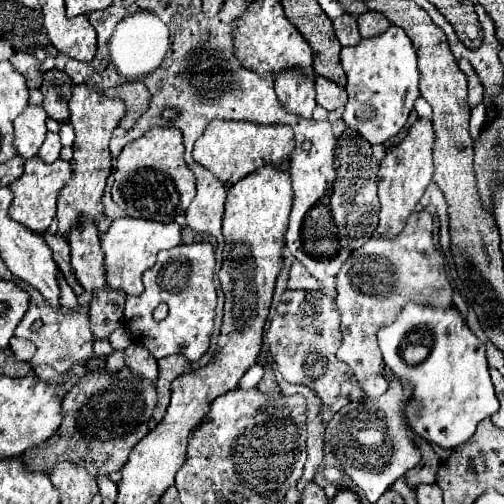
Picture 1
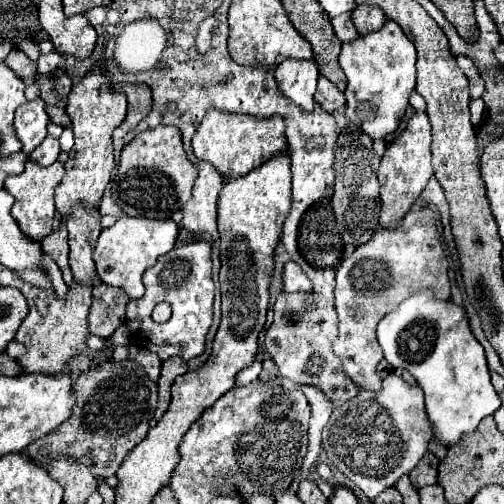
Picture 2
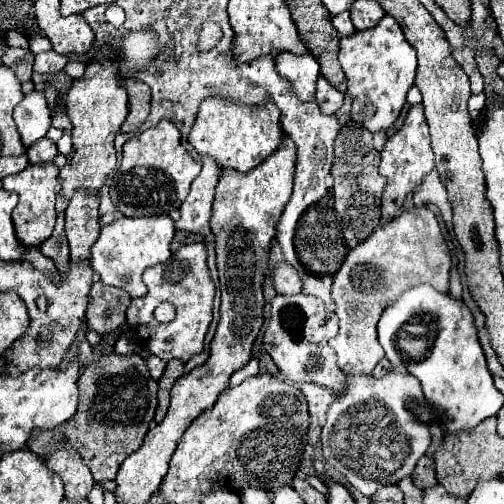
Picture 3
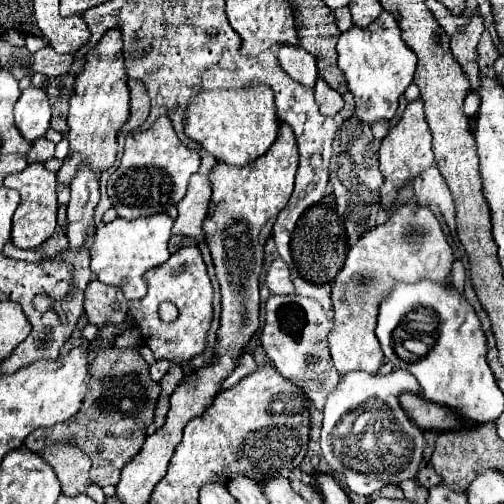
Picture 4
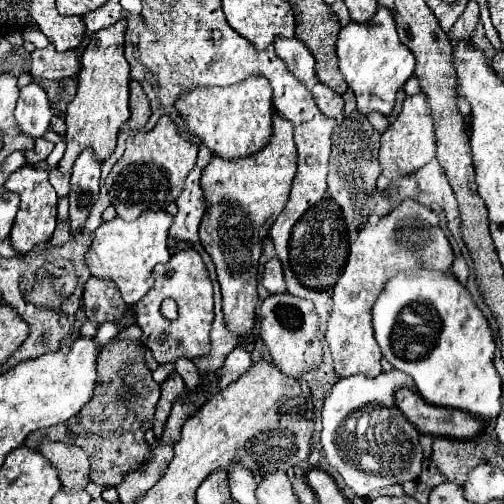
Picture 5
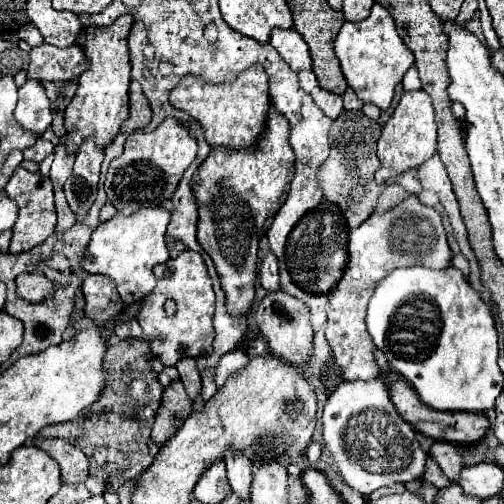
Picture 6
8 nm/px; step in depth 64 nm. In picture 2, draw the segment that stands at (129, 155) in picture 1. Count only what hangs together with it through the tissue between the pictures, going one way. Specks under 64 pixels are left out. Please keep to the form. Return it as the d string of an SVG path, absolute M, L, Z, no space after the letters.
M156 126L138 134L122 150L116 178L110 184L112 200L128 216L144 216L156 220L168 220L174 212L182 210L192 196L192 186L196 182L196 168L186 158L182 146L182 134L176 126Z

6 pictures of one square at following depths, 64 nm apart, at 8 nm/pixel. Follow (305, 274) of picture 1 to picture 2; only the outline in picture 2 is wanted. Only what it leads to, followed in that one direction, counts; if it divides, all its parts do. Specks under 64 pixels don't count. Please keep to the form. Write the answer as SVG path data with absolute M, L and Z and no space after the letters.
M294 262L284 266L284 292L308 292L312 290L310 278L302 272L302 268Z

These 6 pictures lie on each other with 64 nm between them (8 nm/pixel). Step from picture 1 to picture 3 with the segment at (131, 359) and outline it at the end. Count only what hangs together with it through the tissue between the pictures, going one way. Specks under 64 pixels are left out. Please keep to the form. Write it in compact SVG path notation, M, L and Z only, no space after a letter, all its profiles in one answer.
M148 356L148 358L144 358L144 362L146 362L148 370L150 370L152 380L158 380L162 376L164 368L166 368L166 362L162 358L158 358L158 356Z

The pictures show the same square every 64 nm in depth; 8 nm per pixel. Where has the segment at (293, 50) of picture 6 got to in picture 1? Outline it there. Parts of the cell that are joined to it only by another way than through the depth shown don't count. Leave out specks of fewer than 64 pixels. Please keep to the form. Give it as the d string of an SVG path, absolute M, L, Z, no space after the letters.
M300 70L278 72L276 94L282 108L286 108L290 114L312 120L312 110L316 108L314 74L302 74Z

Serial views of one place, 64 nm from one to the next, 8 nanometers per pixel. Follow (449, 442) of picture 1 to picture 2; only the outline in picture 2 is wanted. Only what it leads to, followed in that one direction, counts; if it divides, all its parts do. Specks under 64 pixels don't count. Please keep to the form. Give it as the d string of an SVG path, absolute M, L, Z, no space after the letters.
M430 290L418 292L416 296L404 300L396 312L390 312L378 324L378 342L384 350L384 358L392 368L404 368L414 376L426 398L426 414L434 432L434 438L444 446L452 446L462 440L464 434L472 434L482 418L494 414L500 408L500 398L490 382L490 370L486 364L484 348L474 338L466 312L452 300L440 302L432 298Z

